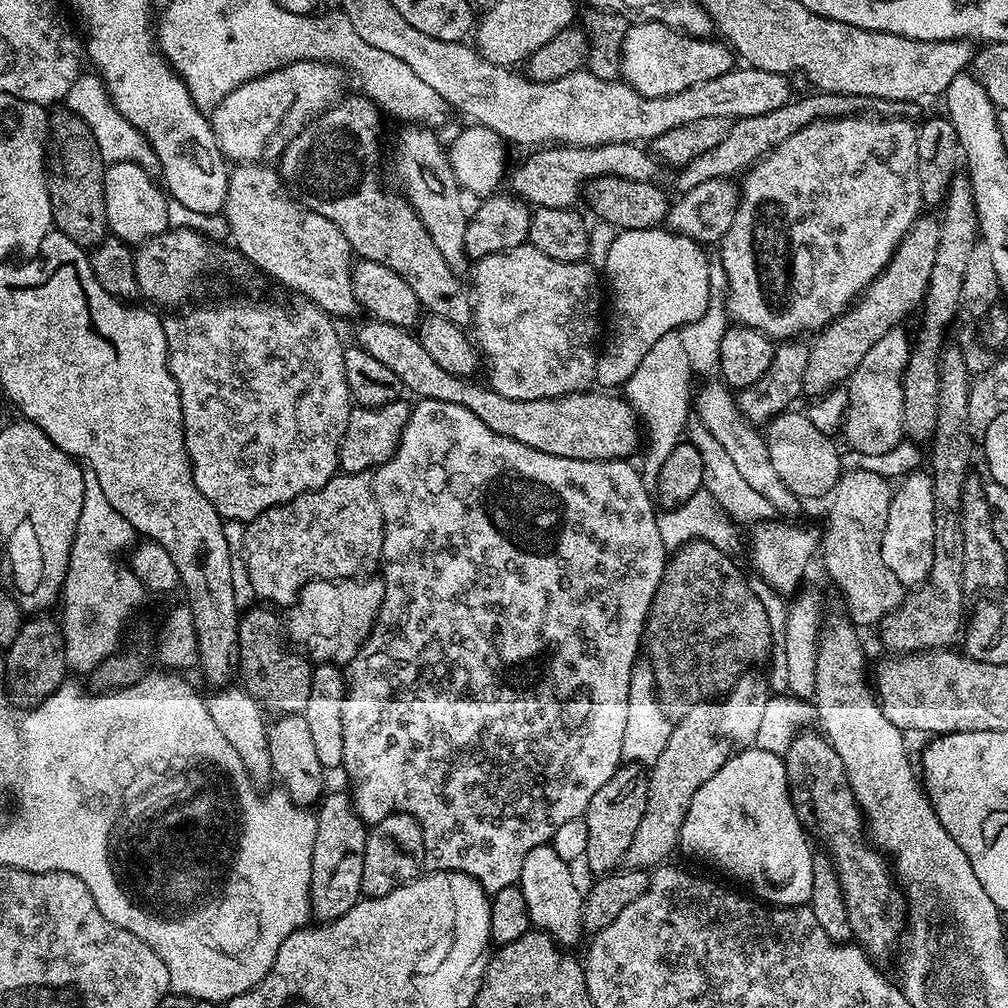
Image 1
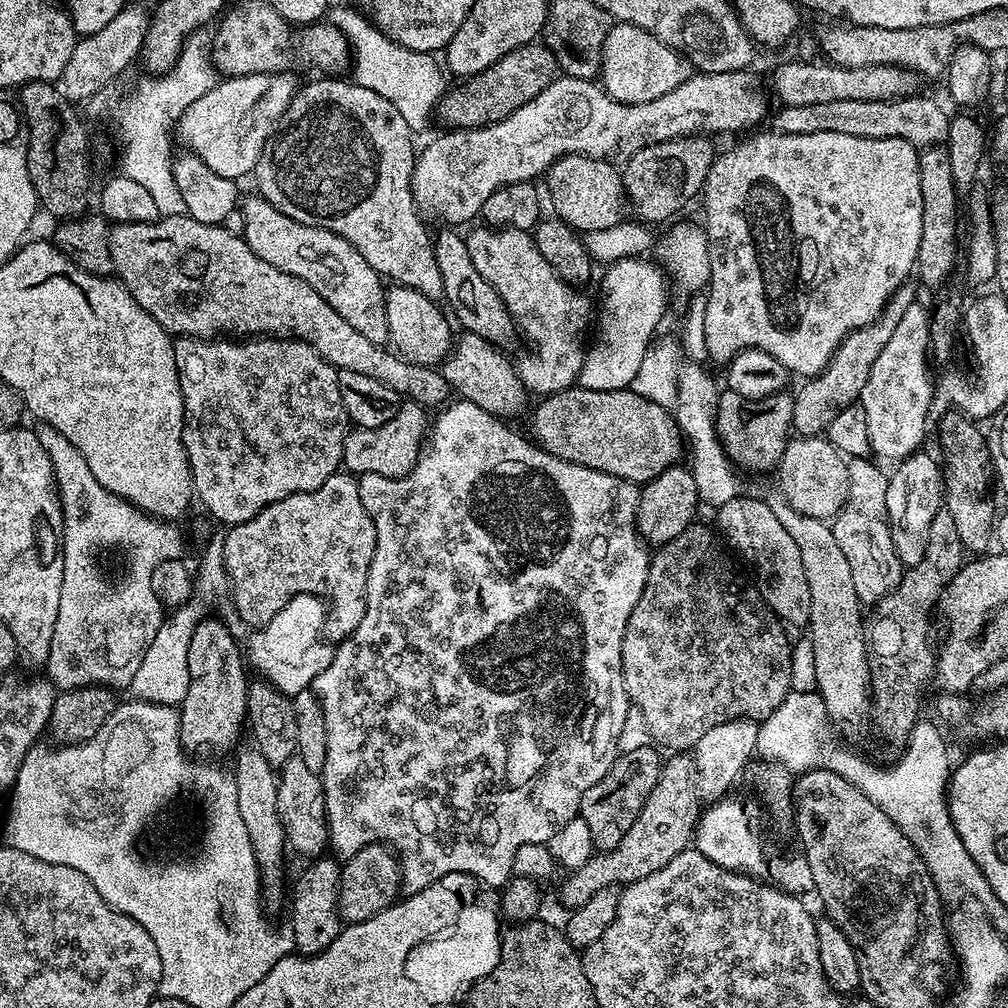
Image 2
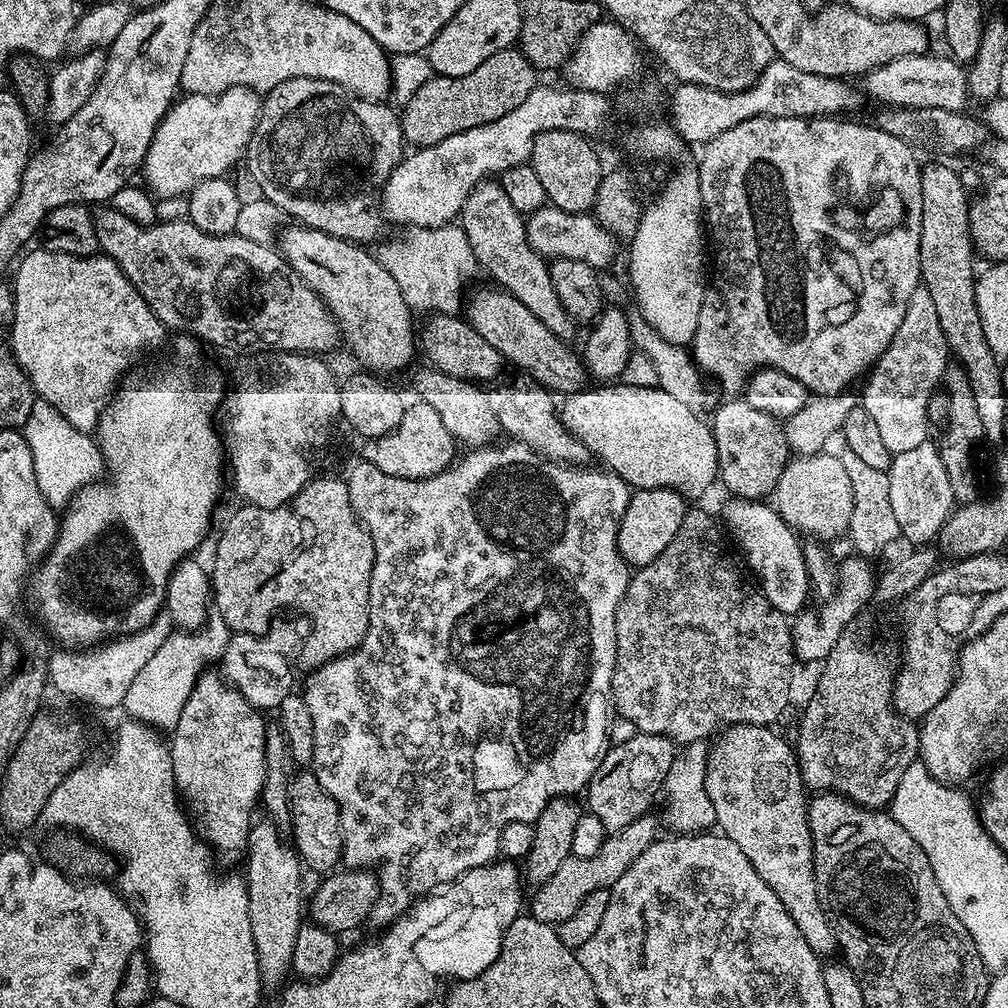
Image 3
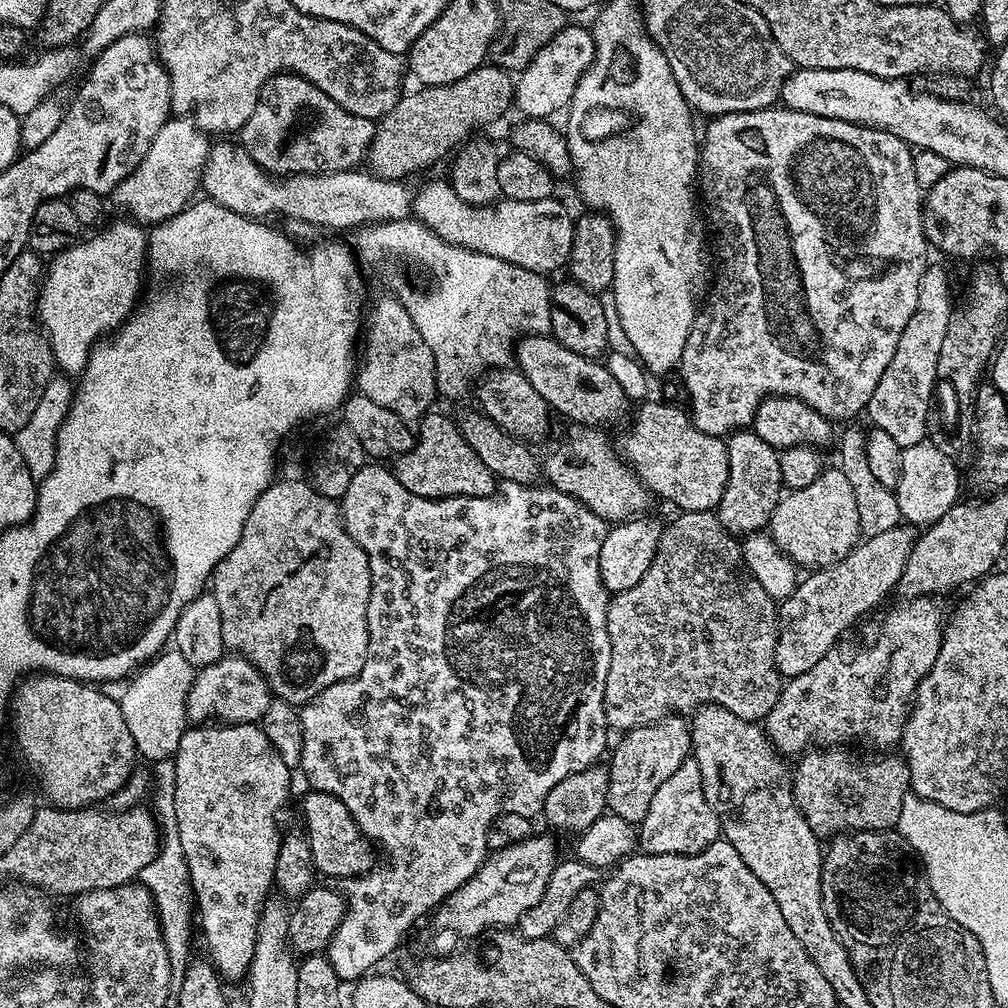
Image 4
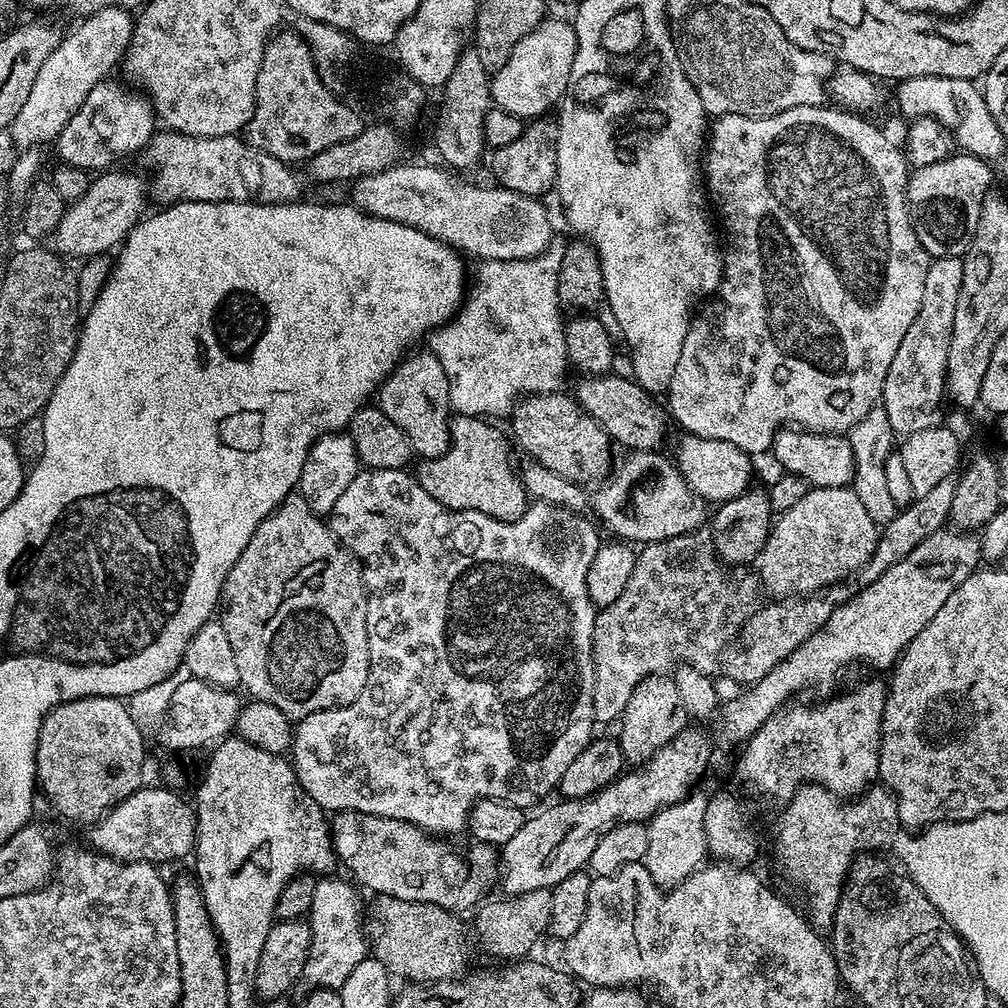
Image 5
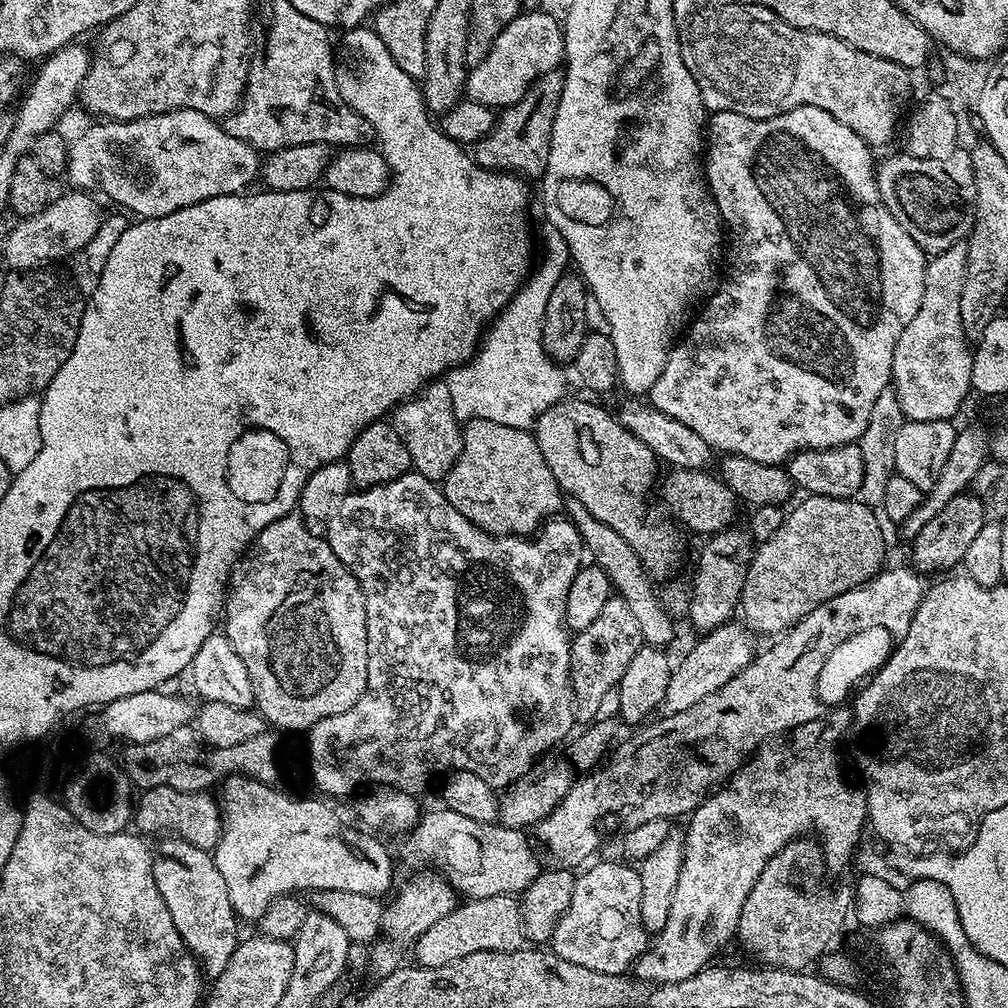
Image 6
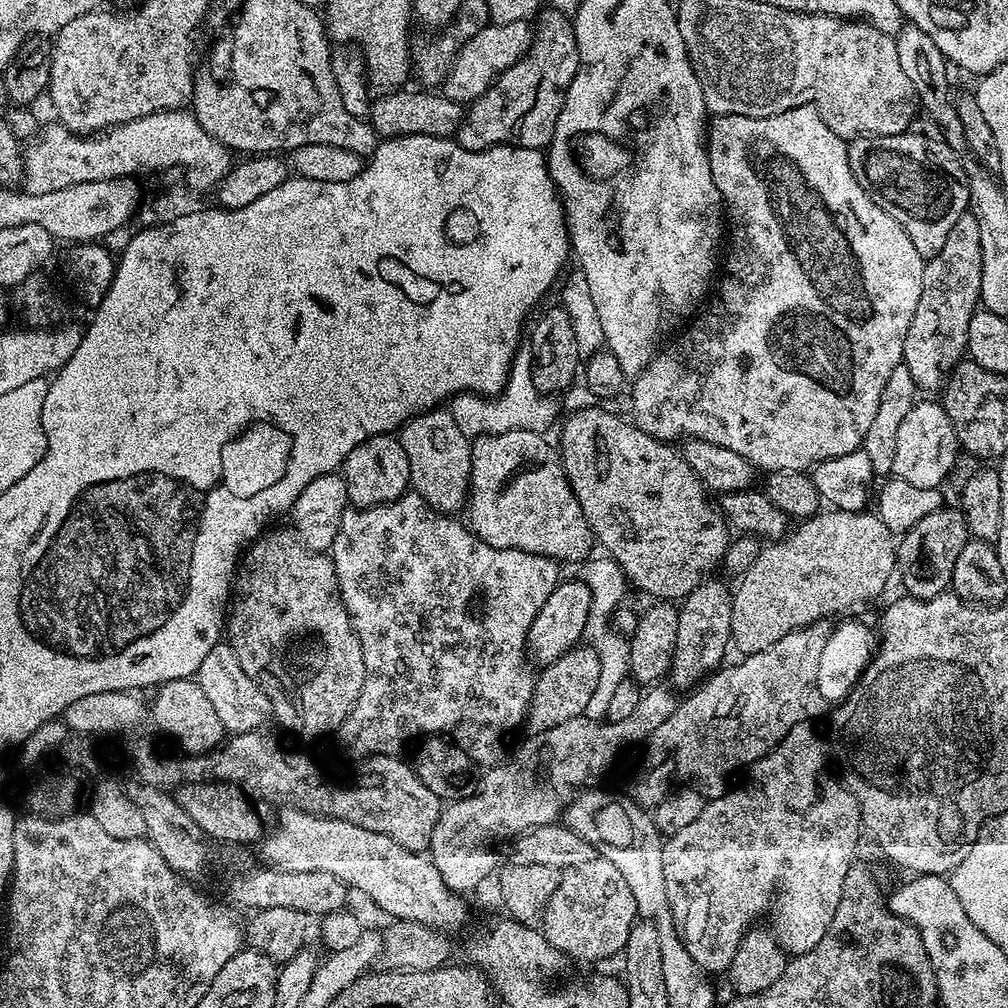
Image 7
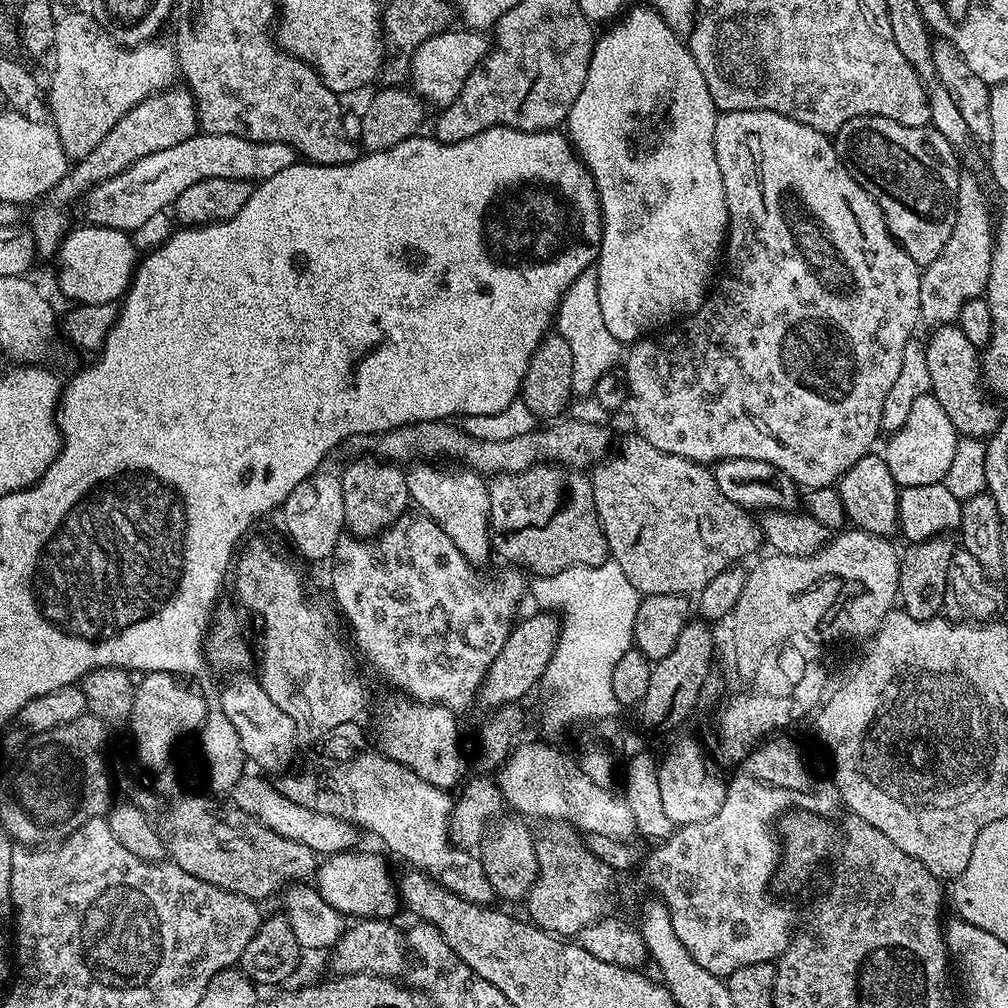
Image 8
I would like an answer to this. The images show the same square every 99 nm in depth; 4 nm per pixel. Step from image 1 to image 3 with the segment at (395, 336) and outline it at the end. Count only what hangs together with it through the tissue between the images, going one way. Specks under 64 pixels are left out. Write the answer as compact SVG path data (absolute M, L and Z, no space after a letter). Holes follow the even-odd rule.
M596 386L593 392L576 392L565 399L568 400L565 404L563 401L559 409L560 421L566 426L568 433L578 442L582 442L582 446L586 446L595 459L597 456L611 475L621 476L628 483L629 489L668 488L688 502L706 495L720 475L718 446L712 437L711 427L658 386L612 387L616 386Z

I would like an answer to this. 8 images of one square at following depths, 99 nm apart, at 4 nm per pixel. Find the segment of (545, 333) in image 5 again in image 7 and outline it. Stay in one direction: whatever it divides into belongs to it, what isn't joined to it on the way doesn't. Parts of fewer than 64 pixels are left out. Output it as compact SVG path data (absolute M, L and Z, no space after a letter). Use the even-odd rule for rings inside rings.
M519 349L508 371L507 384L500 396L493 400L478 400L475 393L460 393L453 397L448 409L458 430L466 434L469 440L490 434L502 434L509 430L530 430L545 433L557 412L558 404L553 395L539 393L534 386L532 356L527 349Z

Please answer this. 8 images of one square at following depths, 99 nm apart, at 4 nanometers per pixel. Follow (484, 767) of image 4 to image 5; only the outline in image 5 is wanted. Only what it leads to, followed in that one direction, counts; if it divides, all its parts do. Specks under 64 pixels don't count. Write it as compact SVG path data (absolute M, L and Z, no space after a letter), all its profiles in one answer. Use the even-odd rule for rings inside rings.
M399 468L360 470L326 516L326 523L335 540L339 540L341 546L356 557L358 567L364 571L364 587L368 589L366 630L370 666L366 686L354 702L318 710L295 725L290 763L296 769L302 790L317 798L328 796L333 813L347 810L378 818L405 820L423 828L425 833L443 834L445 837L467 829L468 815L477 800L505 800L507 804L525 810L531 809L531 804L539 805L539 800L557 787L567 766L578 758L594 736L592 638L598 609L586 590L586 574L602 538L596 534L593 521L586 519L585 515L539 502L533 503L516 520L490 518L474 510L455 512L434 502L434 498L422 490L415 475L407 471ZM332 878L316 880L314 902L306 917L312 933L310 954L306 958L302 980L305 985L308 983L307 987L312 990L317 988L339 990L354 968L370 952L370 940L364 937L364 924L360 921L361 893L347 879L344 879L345 881L328 879Z

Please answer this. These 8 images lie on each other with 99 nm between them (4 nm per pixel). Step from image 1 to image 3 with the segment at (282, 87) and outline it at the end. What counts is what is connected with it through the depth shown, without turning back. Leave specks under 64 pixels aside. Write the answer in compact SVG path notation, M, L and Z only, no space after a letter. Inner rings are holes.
M232 88L219 98L191 94L183 98L173 103L160 125L156 127L156 133L150 142L150 150L142 165L142 177L144 176L145 180L143 183L147 191L161 200L187 197L203 180L215 180L228 174L239 160L241 163L245 159L248 143L252 141L256 123L260 118L262 100L250 88Z

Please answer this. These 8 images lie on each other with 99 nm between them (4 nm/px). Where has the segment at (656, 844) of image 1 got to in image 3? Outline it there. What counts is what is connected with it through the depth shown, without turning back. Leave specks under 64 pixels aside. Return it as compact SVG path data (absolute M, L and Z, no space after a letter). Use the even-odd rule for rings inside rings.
M652 814L639 816L630 826L626 826L626 830L609 835L604 845L598 850L598 854L594 854L591 858L578 858L573 855L566 858L562 866L558 867L554 882L537 887L538 896L532 900L530 914L540 922L558 926L562 921L570 918L570 915L578 910L586 897L595 890L612 888L614 882L618 882L618 878L622 878L622 874L626 874L626 870L634 866L636 859L650 845L656 843L658 833L656 833L654 816Z

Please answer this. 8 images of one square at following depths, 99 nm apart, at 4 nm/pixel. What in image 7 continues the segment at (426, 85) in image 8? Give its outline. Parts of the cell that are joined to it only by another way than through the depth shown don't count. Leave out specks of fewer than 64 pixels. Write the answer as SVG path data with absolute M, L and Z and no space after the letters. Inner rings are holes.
M527 19L495 24L490 22L485 28L480 28L474 38L463 41L452 61L448 72L442 81L442 93L448 99L467 106L476 100L492 84L495 84L500 73L510 70L514 62L518 62L528 53L528 47L532 44L533 29Z

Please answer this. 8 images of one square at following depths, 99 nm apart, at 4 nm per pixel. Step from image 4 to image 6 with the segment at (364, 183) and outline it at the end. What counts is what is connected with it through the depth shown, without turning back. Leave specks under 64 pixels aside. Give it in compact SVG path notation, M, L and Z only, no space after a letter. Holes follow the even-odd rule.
M180 108L177 112L163 112L162 114L154 114L153 116L143 116L137 120L110 120L107 122L96 122L93 128L88 128L75 141L74 139L68 146L68 166L66 169L66 180L69 180L71 187L76 190L83 190L89 194L95 193L95 188L101 188L110 199L119 206L125 213L131 214L133 217L141 220L149 220L150 218L162 218L174 214L178 210L182 210L186 206L194 206L198 202L206 202L210 198L218 198L219 196L235 196L243 193L244 188L251 180L257 179L260 171L260 162L262 156L256 149L249 146L246 142L242 142L238 138L234 138L234 134L230 134L224 129L223 123L217 122L213 117L202 114L198 110L190 110L189 108Z

